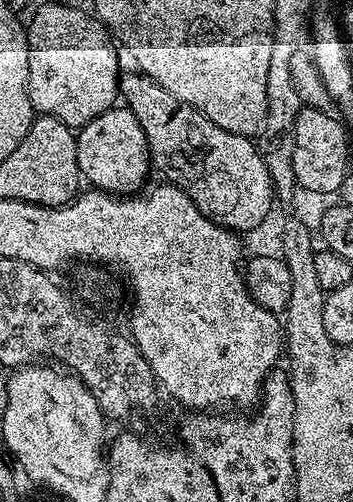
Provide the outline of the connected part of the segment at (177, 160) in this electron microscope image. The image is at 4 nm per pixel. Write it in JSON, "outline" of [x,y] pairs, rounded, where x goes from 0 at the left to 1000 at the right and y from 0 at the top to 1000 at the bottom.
{"outline":[[[374,147],[340,151],[337,189],[382,225],[382,241],[405,249],[431,331],[467,347],[465,363],[530,384],[575,432],[646,460],[697,464],[734,448],[779,412],[779,382],[725,283],[708,271],[620,257],[609,241],[507,201],[496,185],[473,185],[436,157]]]}

